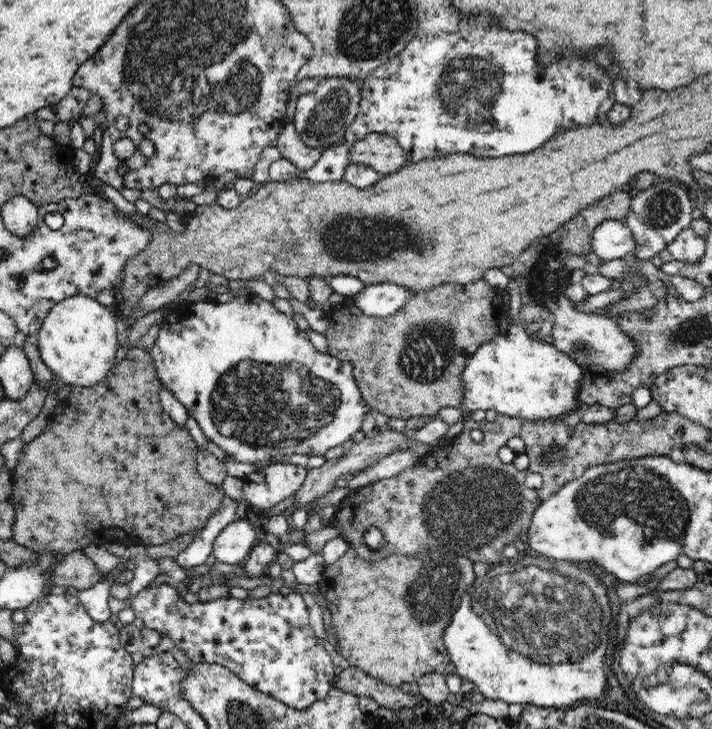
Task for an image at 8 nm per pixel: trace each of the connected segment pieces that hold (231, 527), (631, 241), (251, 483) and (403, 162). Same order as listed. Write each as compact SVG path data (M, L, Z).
M241 516L232 521L216 537L213 544L213 552L216 560L230 564L240 564L246 558L258 540L258 530L246 516Z
M607 221L596 228L592 248L603 261L634 257L636 238L624 222Z
M284 461L258 468L242 479L244 501L250 506L270 508L292 496L306 475L302 466Z
M370 133L351 146L351 162L370 166L380 179L410 164L404 148L388 134Z

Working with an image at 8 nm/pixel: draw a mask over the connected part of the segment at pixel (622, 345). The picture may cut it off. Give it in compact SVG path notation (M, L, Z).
M550 298L547 302L553 316L551 332L547 342L560 352L567 354L574 362L586 365L600 365L610 370L622 370L635 353L633 340L619 331L617 321L596 312L578 311L566 298Z

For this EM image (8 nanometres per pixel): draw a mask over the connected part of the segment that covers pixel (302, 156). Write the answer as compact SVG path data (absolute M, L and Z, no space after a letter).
M292 122L286 124L278 134L276 147L282 159L303 173L312 169L323 153L322 149L306 146L295 131Z

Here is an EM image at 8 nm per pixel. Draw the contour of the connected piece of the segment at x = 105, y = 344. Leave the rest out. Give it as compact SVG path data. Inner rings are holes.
M71 297L52 306L38 330L38 350L46 366L54 372L62 384L70 386L92 387L108 380L110 371L116 365L118 344L118 316L110 307L90 297Z

